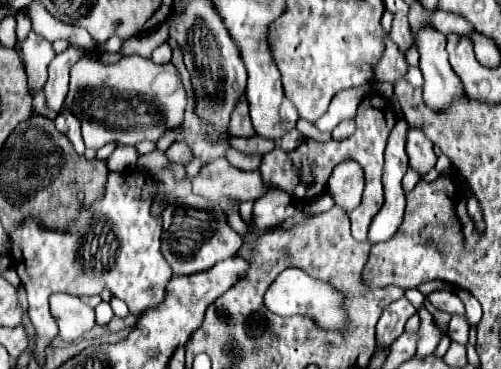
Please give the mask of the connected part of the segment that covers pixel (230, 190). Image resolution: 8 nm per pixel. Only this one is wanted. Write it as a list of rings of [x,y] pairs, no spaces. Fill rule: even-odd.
[[[218,158],[204,164],[202,170],[192,178],[192,192],[212,202],[220,202],[224,196],[238,200],[256,200],[272,188],[262,180],[260,172],[244,172],[234,168],[226,158]]]

